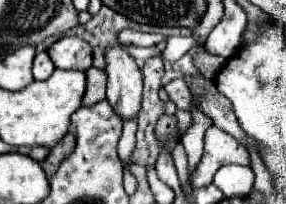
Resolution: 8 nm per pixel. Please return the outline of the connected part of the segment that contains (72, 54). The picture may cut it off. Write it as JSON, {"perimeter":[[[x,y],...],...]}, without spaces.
{"perimeter":[[[63,37],[49,45],[47,55],[57,69],[79,69],[87,71],[91,67],[91,47],[79,37]]]}

